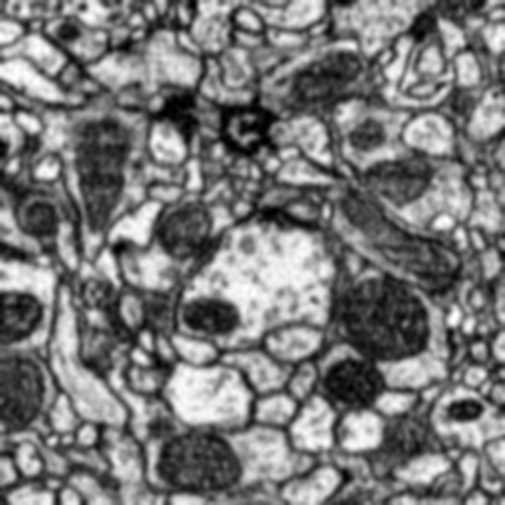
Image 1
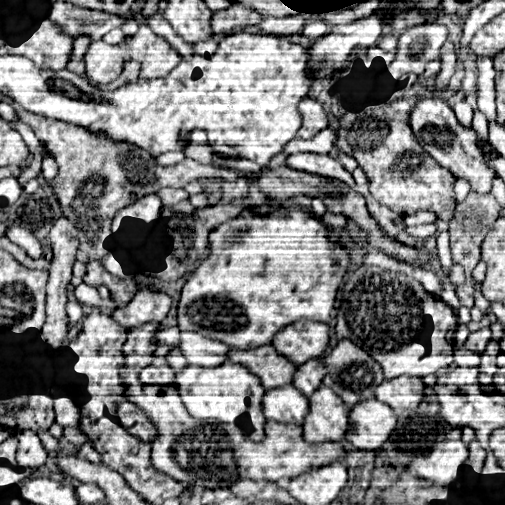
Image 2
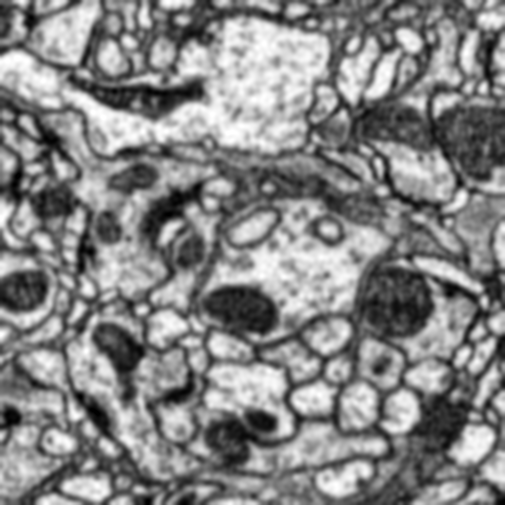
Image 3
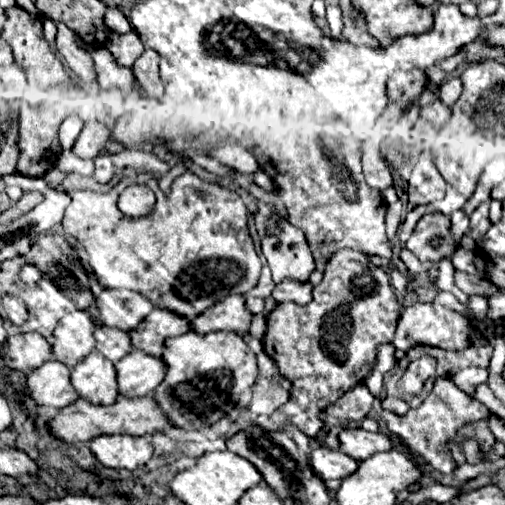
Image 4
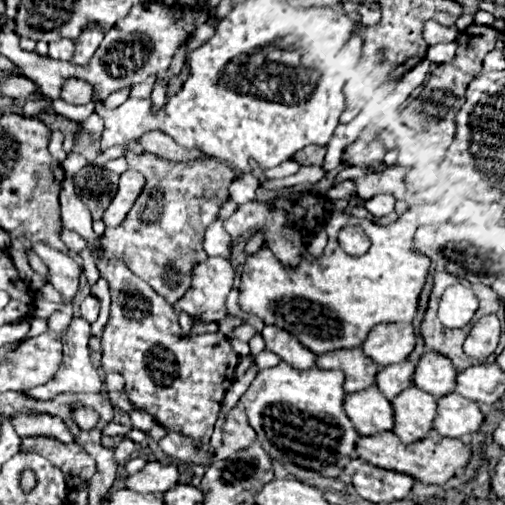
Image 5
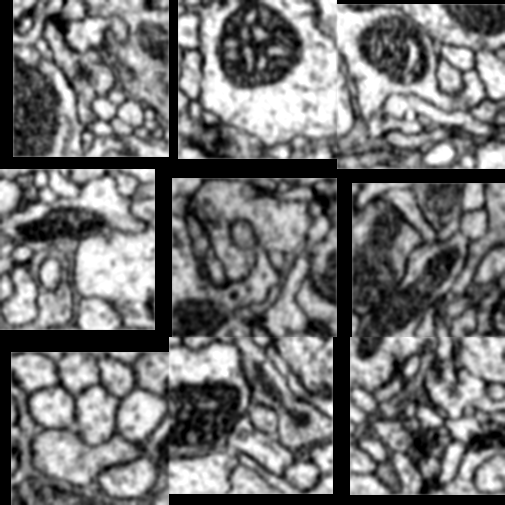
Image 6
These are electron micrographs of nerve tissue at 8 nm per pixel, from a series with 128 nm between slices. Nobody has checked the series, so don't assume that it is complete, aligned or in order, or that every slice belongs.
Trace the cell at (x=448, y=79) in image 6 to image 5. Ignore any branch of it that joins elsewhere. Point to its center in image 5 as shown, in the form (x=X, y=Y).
(x=85, y=46)

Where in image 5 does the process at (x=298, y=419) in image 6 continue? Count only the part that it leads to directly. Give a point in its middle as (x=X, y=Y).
(x=177, y=446)

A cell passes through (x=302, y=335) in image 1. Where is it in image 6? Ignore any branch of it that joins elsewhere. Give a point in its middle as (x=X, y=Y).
(x=96, y=319)

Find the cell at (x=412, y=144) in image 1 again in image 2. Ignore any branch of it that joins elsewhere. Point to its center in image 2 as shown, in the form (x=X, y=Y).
(x=434, y=124)

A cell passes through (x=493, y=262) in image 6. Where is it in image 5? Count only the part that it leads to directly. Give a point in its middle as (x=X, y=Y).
(x=64, y=276)

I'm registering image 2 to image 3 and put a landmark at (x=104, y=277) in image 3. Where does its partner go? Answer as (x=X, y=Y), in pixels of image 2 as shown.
(x=93, y=283)

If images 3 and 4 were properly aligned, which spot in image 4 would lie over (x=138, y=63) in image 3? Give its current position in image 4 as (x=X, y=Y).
(x=327, y=26)

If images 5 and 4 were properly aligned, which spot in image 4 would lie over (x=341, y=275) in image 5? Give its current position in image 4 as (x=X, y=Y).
(x=151, y=242)

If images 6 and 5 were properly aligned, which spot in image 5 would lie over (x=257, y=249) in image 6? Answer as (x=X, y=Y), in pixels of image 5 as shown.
(x=269, y=250)

